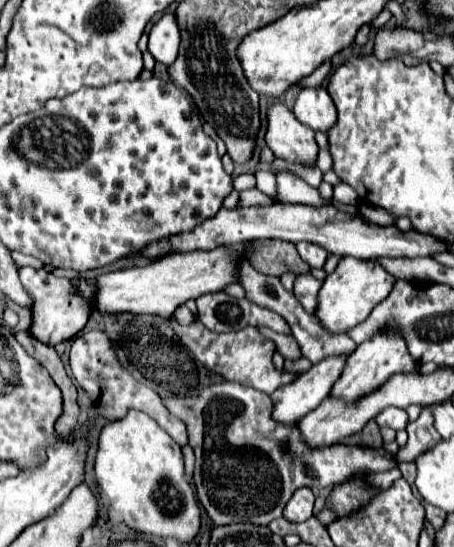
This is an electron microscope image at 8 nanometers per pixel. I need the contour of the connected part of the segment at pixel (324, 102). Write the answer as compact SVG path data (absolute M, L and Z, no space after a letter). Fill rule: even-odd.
M324 86L304 88L296 98L294 114L300 122L312 126L312 130L322 130L322 132L334 126L334 118L336 118L334 102L330 94L326 94Z

